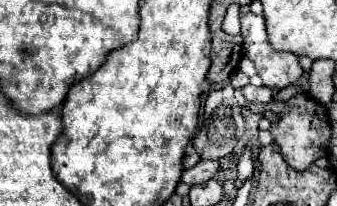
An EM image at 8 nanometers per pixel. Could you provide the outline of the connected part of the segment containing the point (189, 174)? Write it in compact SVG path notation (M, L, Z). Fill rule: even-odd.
M201 159L193 169L183 171L181 181L187 185L195 185L195 183L205 183L211 177L215 177L215 173L219 171L221 161L219 159Z

